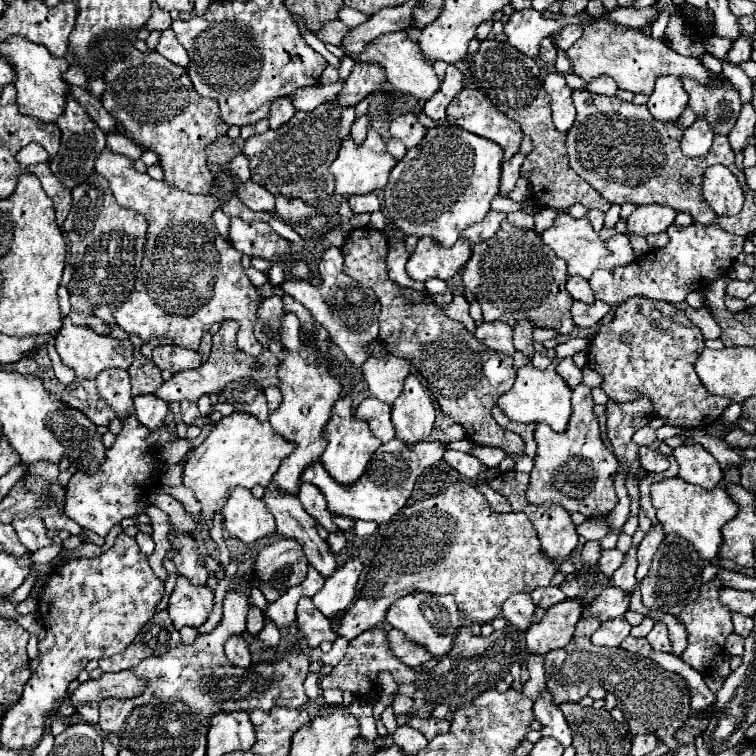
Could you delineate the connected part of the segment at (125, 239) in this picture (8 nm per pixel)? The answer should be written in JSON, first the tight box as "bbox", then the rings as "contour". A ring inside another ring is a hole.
{"bbox":[64,171,146,337],"contour":[[[94,171],[84,185],[72,189],[72,209],[64,221],[64,231],[70,243],[68,263],[72,267],[72,281],[68,283],[70,303],[74,311],[94,313],[108,321],[112,337],[128,337],[118,325],[114,325],[112,311],[120,307],[132,291],[144,253],[146,227],[144,215],[132,213],[132,209],[124,209],[116,203],[108,181],[100,177],[100,173]]]}

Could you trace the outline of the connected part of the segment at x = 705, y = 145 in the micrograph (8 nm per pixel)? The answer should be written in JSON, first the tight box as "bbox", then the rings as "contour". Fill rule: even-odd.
{"bbox":[682,119,714,157],"contour":[[[696,119],[694,125],[688,127],[682,137],[682,151],[688,157],[704,157],[704,153],[708,153],[710,145],[712,145],[712,139],[714,139],[714,133],[712,133],[708,121]]]}

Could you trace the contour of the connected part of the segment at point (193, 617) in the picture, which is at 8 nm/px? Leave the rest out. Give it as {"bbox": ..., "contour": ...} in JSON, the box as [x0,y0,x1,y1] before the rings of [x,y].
{"bbox":[168,575,214,629],"contour":[[[178,575],[168,605],[168,613],[174,621],[174,627],[176,629],[182,629],[184,625],[200,627],[212,611],[212,597],[214,593],[208,585],[200,585],[200,589],[196,589],[196,585],[190,585],[186,577]]]}

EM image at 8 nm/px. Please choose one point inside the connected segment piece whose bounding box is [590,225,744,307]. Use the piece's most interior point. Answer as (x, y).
(695, 256)

